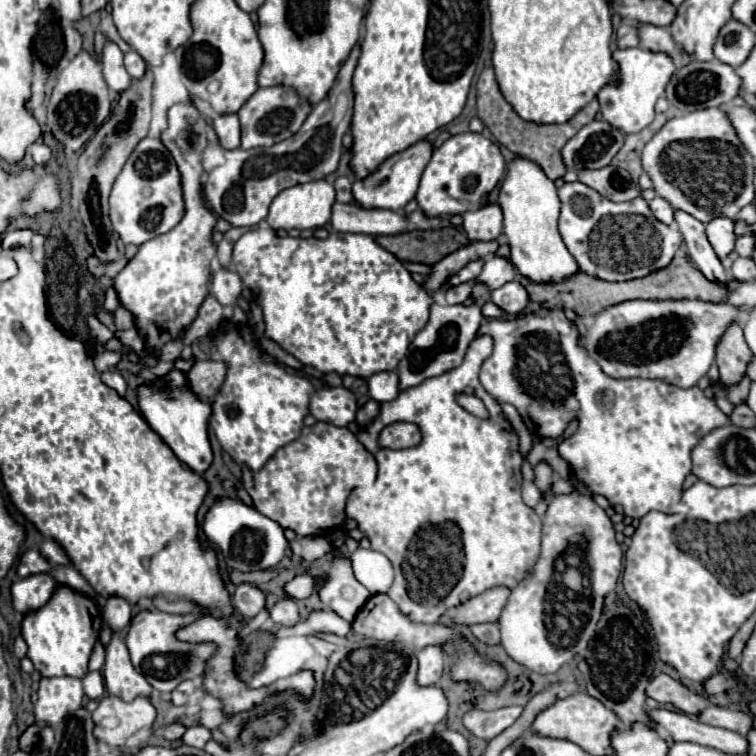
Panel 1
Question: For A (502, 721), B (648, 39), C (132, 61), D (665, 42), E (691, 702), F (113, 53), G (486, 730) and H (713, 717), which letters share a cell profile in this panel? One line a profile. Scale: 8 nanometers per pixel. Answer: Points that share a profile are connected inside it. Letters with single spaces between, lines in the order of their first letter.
A G
B D
C
E
F
H

